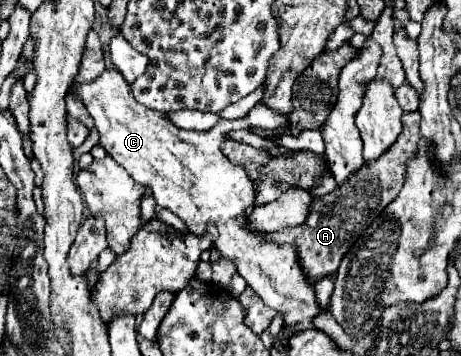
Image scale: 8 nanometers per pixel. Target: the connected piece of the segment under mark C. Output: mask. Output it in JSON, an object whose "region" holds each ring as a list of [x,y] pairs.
{"region":[[[106,69],[92,83],[80,85],[76,93],[94,119],[100,133],[100,145],[136,183],[152,189],[154,199],[162,209],[170,209],[178,215],[194,235],[206,233],[208,223],[218,227],[220,237],[214,241],[216,249],[236,265],[238,275],[244,277],[268,307],[284,315],[284,325],[290,327],[290,335],[314,327],[312,317],[320,313],[320,307],[316,305],[312,283],[298,265],[296,251],[292,245],[268,243],[264,235],[246,231],[244,213],[256,205],[254,183],[242,167],[232,165],[221,151],[221,141],[230,131],[250,129],[251,126],[270,129],[282,123],[286,123],[286,129],[290,131],[287,117],[259,102],[246,117],[221,120],[208,131],[178,129],[162,113],[138,105],[134,97],[130,97],[130,87],[118,69]]]}

